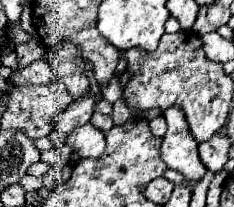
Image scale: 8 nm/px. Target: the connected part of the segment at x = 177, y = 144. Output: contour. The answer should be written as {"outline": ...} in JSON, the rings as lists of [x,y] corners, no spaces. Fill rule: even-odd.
{"outline":[[[168,109],[168,113],[164,113],[164,119],[168,123],[168,131],[162,137],[160,145],[162,161],[168,169],[182,173],[188,183],[200,181],[208,173],[208,169],[198,157],[198,143],[188,133],[184,115],[180,113],[180,109]]]}

